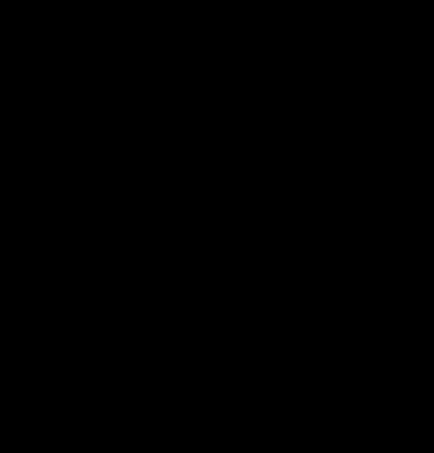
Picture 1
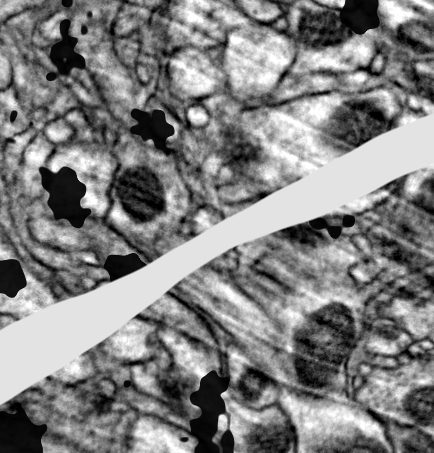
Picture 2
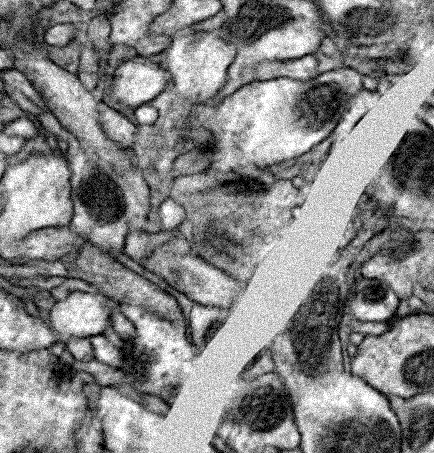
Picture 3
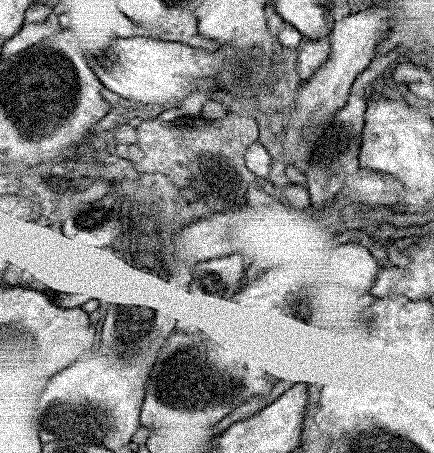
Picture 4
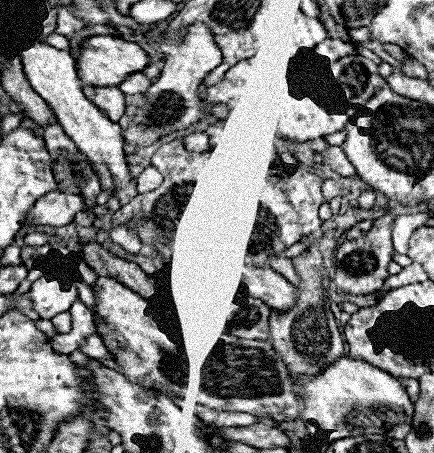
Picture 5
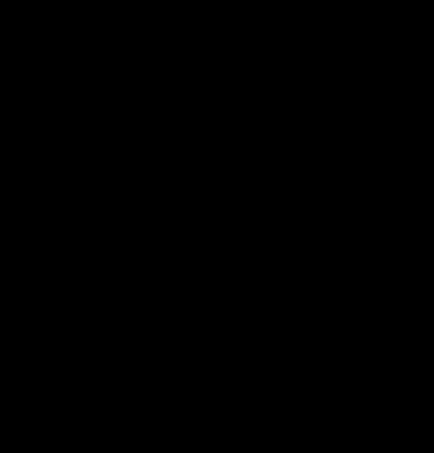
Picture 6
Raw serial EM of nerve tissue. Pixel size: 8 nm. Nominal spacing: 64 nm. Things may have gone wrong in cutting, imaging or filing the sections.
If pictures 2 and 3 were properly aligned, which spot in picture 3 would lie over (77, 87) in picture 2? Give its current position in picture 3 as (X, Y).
(18, 95)

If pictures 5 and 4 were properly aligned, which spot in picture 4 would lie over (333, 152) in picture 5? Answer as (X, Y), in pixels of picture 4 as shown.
(121, 108)

